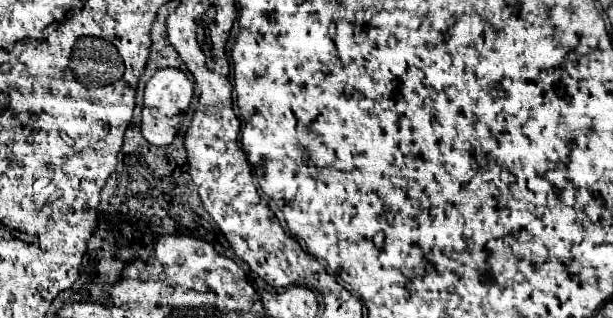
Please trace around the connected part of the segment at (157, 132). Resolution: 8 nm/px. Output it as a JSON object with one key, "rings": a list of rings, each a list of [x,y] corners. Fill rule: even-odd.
{"rings":[[[165,67],[159,69],[149,83],[145,85],[145,105],[143,105],[143,119],[141,119],[141,133],[143,137],[157,147],[167,147],[173,137],[177,135],[183,115],[191,105],[193,99],[193,81],[189,79],[189,75],[181,69],[173,69],[173,67]]]}

